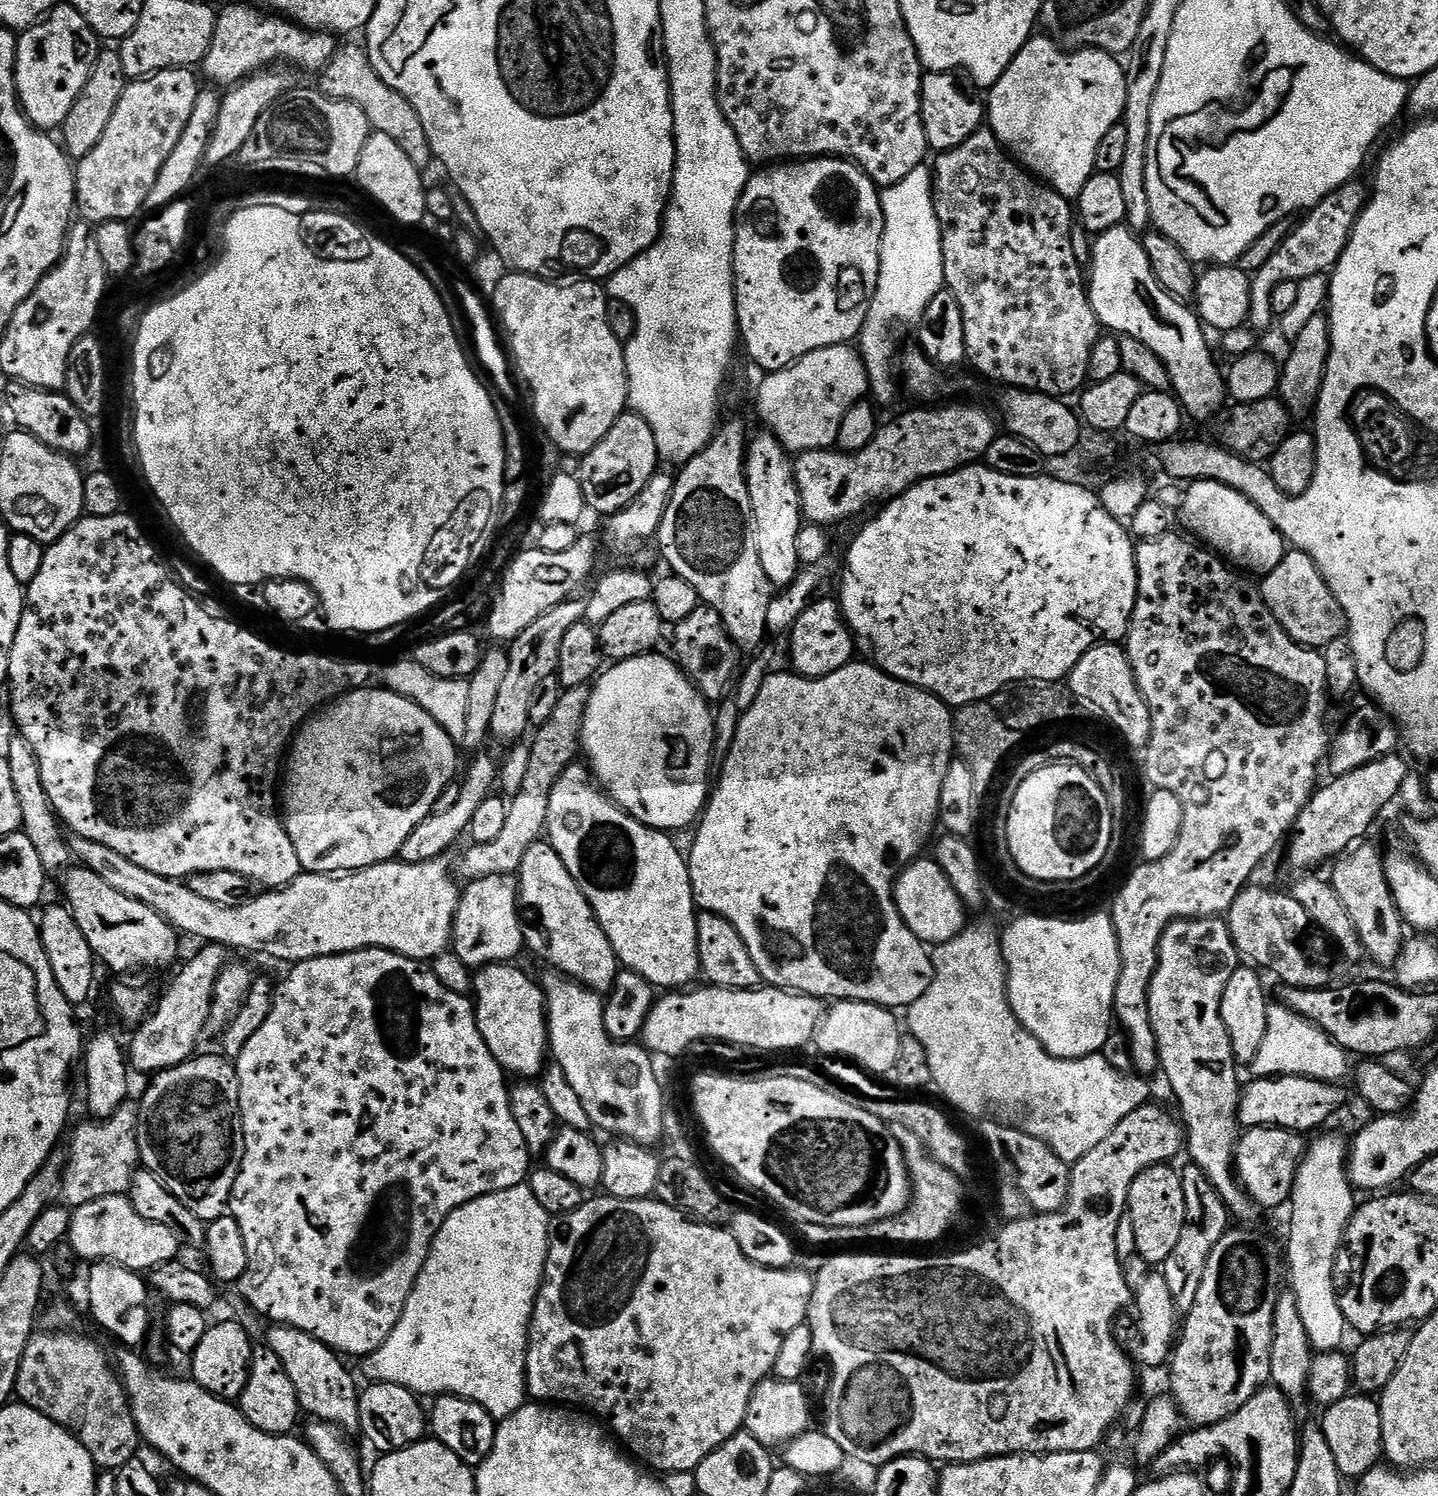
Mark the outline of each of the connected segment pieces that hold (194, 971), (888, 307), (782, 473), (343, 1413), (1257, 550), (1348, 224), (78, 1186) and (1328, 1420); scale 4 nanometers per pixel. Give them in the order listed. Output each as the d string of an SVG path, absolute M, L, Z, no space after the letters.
M204 944L201 949L201 952L173 978L172 985L165 990L161 1000L159 997L154 1010L149 1011L148 1015L135 1025L133 1032L136 1033L132 1036L132 1045L127 1045L126 1048L126 1059L133 1073L155 1074L164 1072L167 1068L173 1068L182 1062L191 1060L197 1051L196 1043L199 1042L200 1035L204 1032L204 1023L206 1025L209 1023L212 1014L212 990L216 985L216 975L223 970L225 964L229 963L230 960L229 949L222 947L221 944Z
M921 166L910 170L910 174L906 174L906 178L902 178L902 182L890 185L889 188L883 189L880 197L880 205L884 211L884 233L882 234L882 246L880 247L880 277L878 278L878 286L876 287L876 297L872 299L872 305L868 311L868 317L866 322L862 326L858 337L858 351L861 356L864 357L864 365L868 371L868 387L871 395L877 396L882 403L888 404L896 396L896 384L892 381L892 368L894 372L894 364L891 364L892 355L896 352L896 344L892 341L892 327L895 324L912 324L915 325L922 318L922 314L926 310L926 306L930 302L930 298L934 294L938 294L944 287L944 259L942 258L942 242L940 241L940 227L938 226L938 218L936 217L936 211L934 210L934 202L932 201L932 182L934 179L934 172L931 167Z
M764 430L761 433L761 436L753 440L751 437L747 441L744 476L749 488L750 505L753 507L758 557L772 585L783 586L796 576L801 567L796 541L802 526L800 495L788 449L781 446L771 432Z
M277 1322L271 1327L273 1328L268 1332L266 1346L274 1350L282 1366L286 1366L286 1374L290 1374L290 1382L294 1382L294 1390L300 1399L301 1409L305 1413L310 1412L311 1417L337 1424L339 1428L359 1429L360 1419L356 1403L360 1400L360 1392L358 1387L356 1388L355 1378L348 1373L347 1366L343 1364L345 1361L318 1338L298 1328Z
M1191 481L1183 489L1180 498L1178 524L1185 533L1191 534L1201 545L1219 554L1229 565L1249 573L1272 572L1274 566L1282 562L1286 551L1286 541L1276 531L1270 518L1266 518L1266 514L1262 514L1262 510L1258 510L1250 498L1238 494L1238 490L1230 486L1222 486L1222 482Z
M1349 182L1338 190L1334 190L1321 204L1316 204L1303 217L1301 224L1293 227L1291 234L1284 239L1282 246L1274 250L1274 254L1267 260L1266 266L1258 270L1251 277L1252 293L1250 294L1251 327L1273 327L1274 317L1270 306L1270 294L1274 294L1274 286L1291 280L1305 280L1314 274L1328 274L1335 268L1341 254L1346 250L1350 234L1360 217L1361 210L1366 203L1366 188L1357 182Z
M131 1103L121 1104L116 1113L103 1118L88 1118L85 1124L73 1127L72 1141L68 1144L68 1165L62 1168L62 1196L69 1200L69 1205L85 1204L91 1200L97 1200L102 1196L122 1196L127 1193L132 1175L138 1170L140 1164L140 1147L136 1141L136 1118L138 1115Z
M1349 1394L1341 1400L1323 1409L1322 1427L1326 1434L1326 1443L1338 1462L1341 1477L1359 1478L1381 1463L1384 1456L1384 1439L1382 1438L1382 1414L1380 1405L1371 1395Z

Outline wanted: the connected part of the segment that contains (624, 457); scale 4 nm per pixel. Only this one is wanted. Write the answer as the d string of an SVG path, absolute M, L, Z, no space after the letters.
M626 410L618 418L618 422L610 426L606 438L602 438L598 446L584 453L579 461L578 477L587 507L591 511L604 512L603 514L622 511L627 504L634 502L642 494L650 478L656 475L660 463L658 446L654 430L650 430L650 422L646 422L644 416Z

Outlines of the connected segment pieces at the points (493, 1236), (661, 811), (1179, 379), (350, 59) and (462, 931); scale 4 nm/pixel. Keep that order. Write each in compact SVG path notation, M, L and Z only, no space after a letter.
M527 1183L479 1196L455 1208L436 1233L428 1250L428 1261L404 1304L398 1326L394 1326L380 1349L363 1361L367 1379L397 1384L424 1398L437 1394L464 1396L482 1405L497 1422L523 1408L528 1391L528 1328L532 1324L536 1295L544 1281L549 1227L548 1212L542 1210Z
M660 655L622 660L597 675L588 693L580 738L583 755L588 755L587 767L612 801L648 828L676 834L679 828L691 829L708 803L714 712L704 693L689 680L688 673L675 659L667 660Z
M1110 228L1099 233L1093 240L1096 241L1092 244L1092 269L1087 269L1086 287L1092 309L1100 319L1101 325L1107 331L1109 328L1112 332L1120 332L1121 337L1129 336L1138 338L1138 342L1146 342L1146 346L1150 346L1150 350L1154 350L1154 354L1158 354L1158 358L1166 366L1171 391L1180 401L1185 413L1191 419L1192 416L1196 420L1210 419L1215 408L1225 407L1226 376L1222 368L1220 372L1215 358L1212 357L1212 348L1204 337L1206 328L1199 315L1187 303L1174 299L1158 282L1158 278L1154 278L1150 258L1146 258L1143 239L1131 228Z
M341 43L334 58L330 58L328 65L319 73L318 79L319 91L335 100L354 102L354 106L358 106L358 110L366 114L369 129L386 134L386 138L398 142L398 147L405 152L406 158L410 158L410 162L414 162L416 168L424 170L428 163L433 163L430 138L426 138L426 130L422 126L422 118L418 118L418 110L414 110L414 106L410 106L410 102L406 102L406 98L402 98L398 90L382 82L378 70L374 70L367 51L361 45L359 48L356 44Z
M515 875L478 876L476 880L463 885L456 907L456 920L452 923L450 948L473 970L482 969L488 964L515 961L515 956L525 951Z

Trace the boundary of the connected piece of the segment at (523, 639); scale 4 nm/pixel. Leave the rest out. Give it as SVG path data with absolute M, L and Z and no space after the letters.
M569 598L546 610L542 618L530 622L530 626L526 626L526 630L522 630L522 634L518 634L518 638L514 638L507 645L509 665L494 704L490 731L492 740L501 740L502 743L508 744L511 740L518 739L524 731L529 731L530 702L534 698L534 690L538 690L542 678L550 678L556 674L558 650L562 650L562 638L566 638L570 626L579 624L583 620L584 600Z

